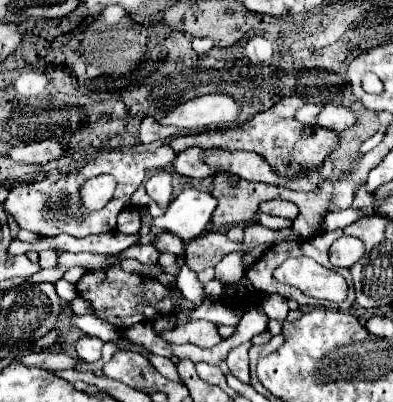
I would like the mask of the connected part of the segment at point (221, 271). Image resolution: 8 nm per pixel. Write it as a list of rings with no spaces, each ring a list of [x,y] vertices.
[[[233,252],[233,254],[227,254],[217,266],[214,268],[215,278],[222,282],[222,284],[231,284],[238,282],[243,278],[245,274],[245,266],[241,262],[241,254]]]

